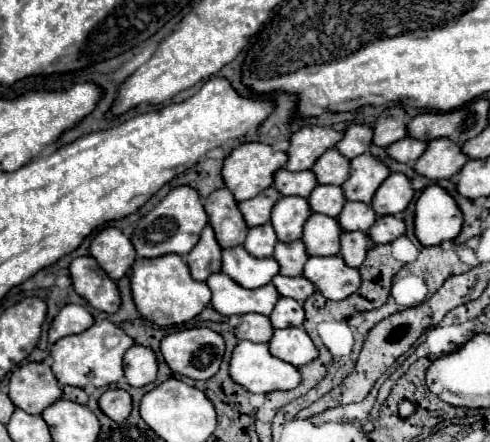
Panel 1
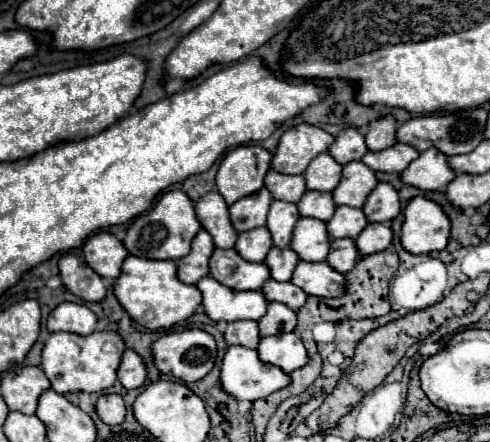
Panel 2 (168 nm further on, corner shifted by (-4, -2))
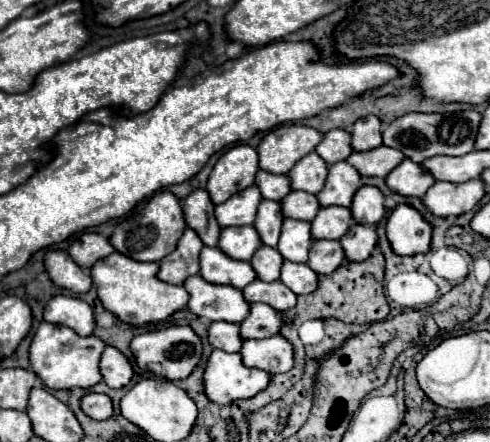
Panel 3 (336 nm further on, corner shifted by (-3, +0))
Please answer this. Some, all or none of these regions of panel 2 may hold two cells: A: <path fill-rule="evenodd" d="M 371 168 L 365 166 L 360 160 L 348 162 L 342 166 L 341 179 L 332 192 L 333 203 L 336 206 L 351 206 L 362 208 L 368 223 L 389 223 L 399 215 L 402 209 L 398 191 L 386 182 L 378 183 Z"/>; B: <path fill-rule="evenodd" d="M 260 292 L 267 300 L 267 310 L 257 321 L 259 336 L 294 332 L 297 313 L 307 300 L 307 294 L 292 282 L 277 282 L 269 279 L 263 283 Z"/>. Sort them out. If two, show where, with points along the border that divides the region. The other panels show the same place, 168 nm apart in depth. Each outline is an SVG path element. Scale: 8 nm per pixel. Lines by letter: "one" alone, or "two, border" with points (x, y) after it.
A: two, border (377, 182), (366, 196), (362, 207)
B: two, border (268, 302), (281, 301), (295, 311)

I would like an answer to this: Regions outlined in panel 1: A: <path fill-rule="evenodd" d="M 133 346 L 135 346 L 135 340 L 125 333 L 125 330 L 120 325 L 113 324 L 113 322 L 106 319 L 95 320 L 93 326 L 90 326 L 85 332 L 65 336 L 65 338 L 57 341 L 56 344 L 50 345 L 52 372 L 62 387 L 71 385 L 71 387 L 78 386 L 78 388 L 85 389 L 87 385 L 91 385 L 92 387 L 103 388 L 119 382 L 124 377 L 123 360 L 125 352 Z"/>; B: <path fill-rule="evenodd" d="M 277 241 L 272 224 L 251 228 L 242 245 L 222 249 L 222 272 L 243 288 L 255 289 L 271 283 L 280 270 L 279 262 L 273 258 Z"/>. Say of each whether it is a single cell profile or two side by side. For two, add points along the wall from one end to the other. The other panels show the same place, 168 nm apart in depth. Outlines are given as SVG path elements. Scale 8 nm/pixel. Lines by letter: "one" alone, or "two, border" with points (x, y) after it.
A: one
B: two, border (241, 245), (256, 257), (272, 257)

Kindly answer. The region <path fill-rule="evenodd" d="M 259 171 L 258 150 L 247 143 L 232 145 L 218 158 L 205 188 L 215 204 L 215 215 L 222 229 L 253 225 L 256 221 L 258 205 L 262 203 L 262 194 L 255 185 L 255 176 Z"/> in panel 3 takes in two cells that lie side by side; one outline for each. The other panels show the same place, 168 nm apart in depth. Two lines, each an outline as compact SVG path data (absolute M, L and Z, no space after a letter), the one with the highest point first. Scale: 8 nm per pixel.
M247 143L232 145L218 158L205 188L215 205L255 185L259 171L258 150Z
M252 185L222 204L215 205L215 215L222 229L253 225L256 221L258 205L262 203L258 185Z

